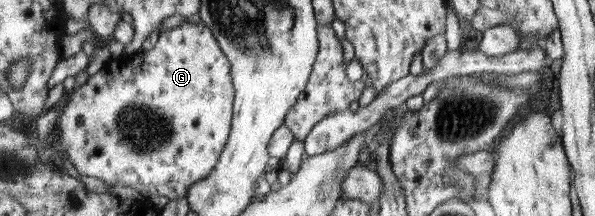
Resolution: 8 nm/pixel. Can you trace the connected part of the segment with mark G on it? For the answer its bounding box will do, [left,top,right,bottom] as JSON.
[56,22,235,200]

